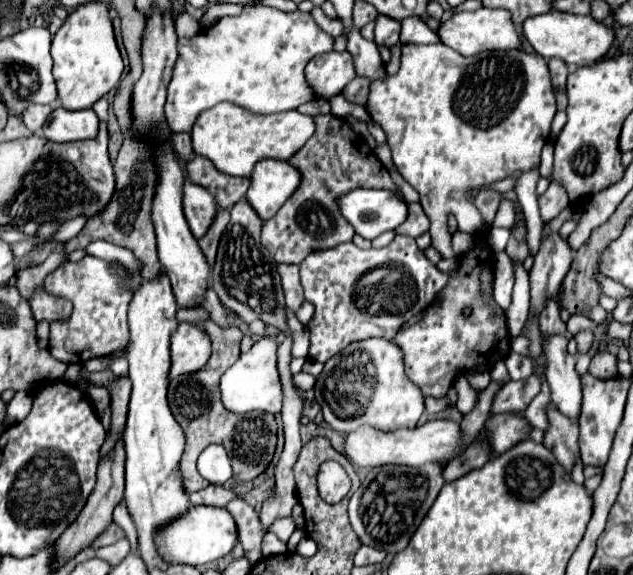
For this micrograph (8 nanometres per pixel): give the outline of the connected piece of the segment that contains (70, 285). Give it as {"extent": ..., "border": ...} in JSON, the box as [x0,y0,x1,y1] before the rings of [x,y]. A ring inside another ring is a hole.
{"extent":[45,256,133,364],"border":[[[85,256],[81,262],[65,262],[45,278],[45,290],[53,296],[61,296],[73,304],[73,312],[65,322],[51,324],[49,352],[67,364],[83,364],[89,358],[107,356],[129,344],[127,310],[133,292],[127,288],[127,272],[115,268],[113,262]]]}

